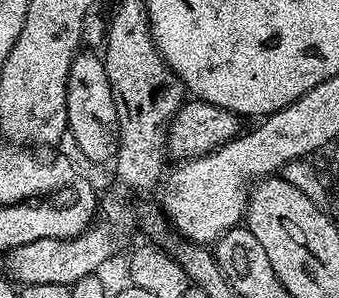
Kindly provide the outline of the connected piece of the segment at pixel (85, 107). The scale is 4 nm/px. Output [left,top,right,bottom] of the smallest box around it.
[67,52,119,162]

